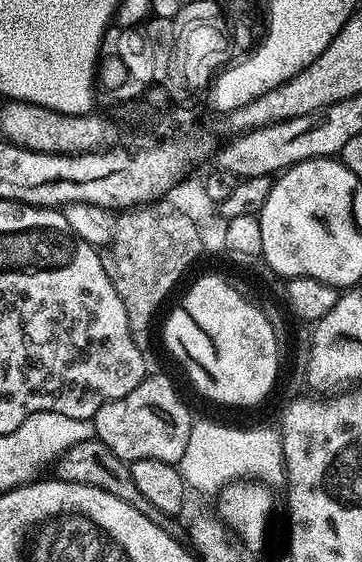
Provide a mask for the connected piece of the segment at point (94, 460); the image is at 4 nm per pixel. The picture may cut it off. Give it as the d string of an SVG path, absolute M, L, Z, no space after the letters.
M93 438L68 449L55 463L54 474L62 482L76 482L102 488L102 492L110 492L110 496L118 496L118 500L126 500L126 504L130 504L130 508L138 508L138 512L142 512L142 516L147 516L157 528L162 528L162 532L166 532L166 536L183 539L186 530L183 525L180 527L181 519L177 515L160 511L151 500L146 500L146 496L142 496L142 492L131 479L129 468L129 463L114 455L114 452L102 444L99 439Z

